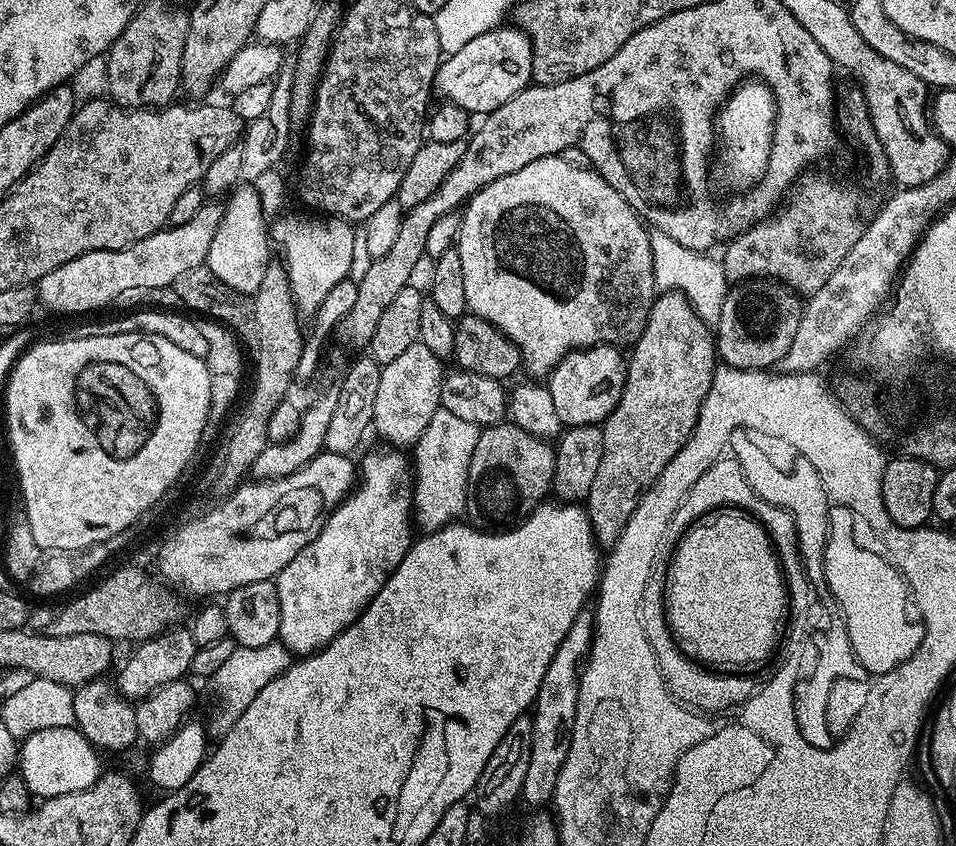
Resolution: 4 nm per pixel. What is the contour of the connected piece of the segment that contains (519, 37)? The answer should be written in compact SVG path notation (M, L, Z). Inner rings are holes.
M497 26L486 34L478 34L478 38L470 38L462 50L447 53L441 59L434 81L435 95L440 95L441 101L462 106L470 114L487 114L533 83L530 38L515 26L504 27Z

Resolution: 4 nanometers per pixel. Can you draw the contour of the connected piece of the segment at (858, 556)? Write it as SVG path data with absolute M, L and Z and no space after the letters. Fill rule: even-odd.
M829 507L826 542L828 581L833 591L836 591L836 596L839 596L846 613L846 630L852 636L851 651L868 660L877 660L881 669L889 672L916 653L924 637L924 626L914 616L912 621L912 616L908 613L910 593L900 571L879 551L876 553L863 548L856 541L852 524L854 525L854 517L848 509Z

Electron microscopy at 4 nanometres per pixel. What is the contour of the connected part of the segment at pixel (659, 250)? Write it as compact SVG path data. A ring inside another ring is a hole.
M655 230L649 231L650 250L654 258L654 278L657 289L681 292L694 306L698 318L709 326L715 326L722 314L722 302L726 302L726 294L730 287L728 275L724 273L724 265L712 257L712 254L703 254L674 242L670 234L662 234Z

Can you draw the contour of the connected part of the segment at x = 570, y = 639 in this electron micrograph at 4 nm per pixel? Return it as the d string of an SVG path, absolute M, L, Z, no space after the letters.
M582 614L573 622L570 630L566 630L566 638L562 638L562 644L558 646L554 658L550 658L550 666L546 666L546 678L542 678L542 686L530 712L532 745L530 762L526 766L522 800L532 808L540 808L551 801L558 774L562 770L562 762L566 762L566 754L570 754L570 738L578 708L580 670L592 649L592 621L591 615Z

